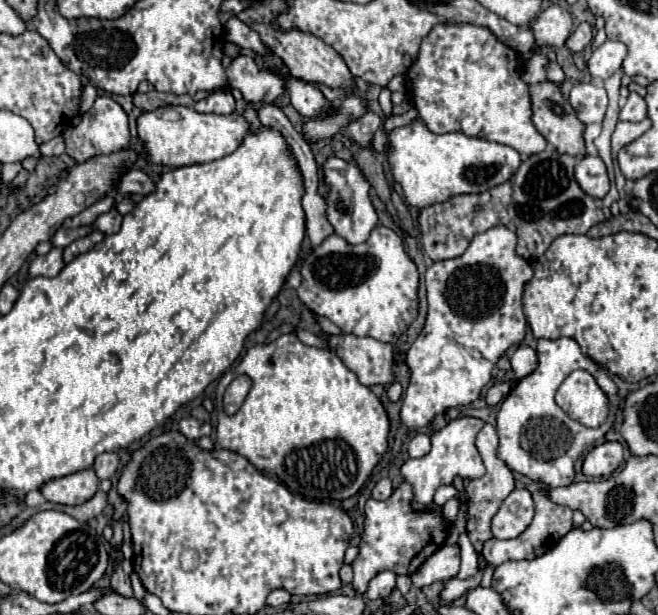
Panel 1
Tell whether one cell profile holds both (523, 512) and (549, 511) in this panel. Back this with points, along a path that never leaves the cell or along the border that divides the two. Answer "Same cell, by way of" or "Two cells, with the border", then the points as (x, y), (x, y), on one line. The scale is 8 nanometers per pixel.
Two cells, with the border (494, 537), (499, 540), (512, 540), (525, 532), (534, 518), (532, 493)

